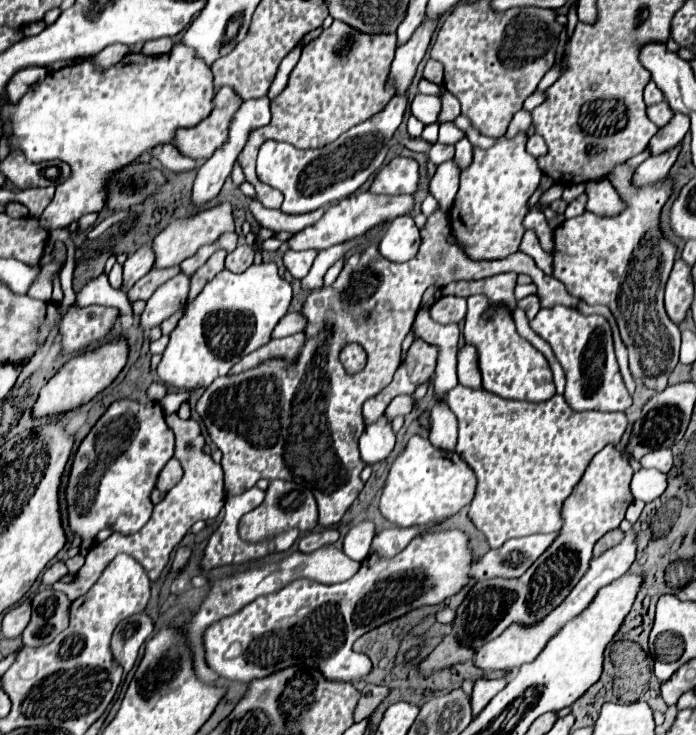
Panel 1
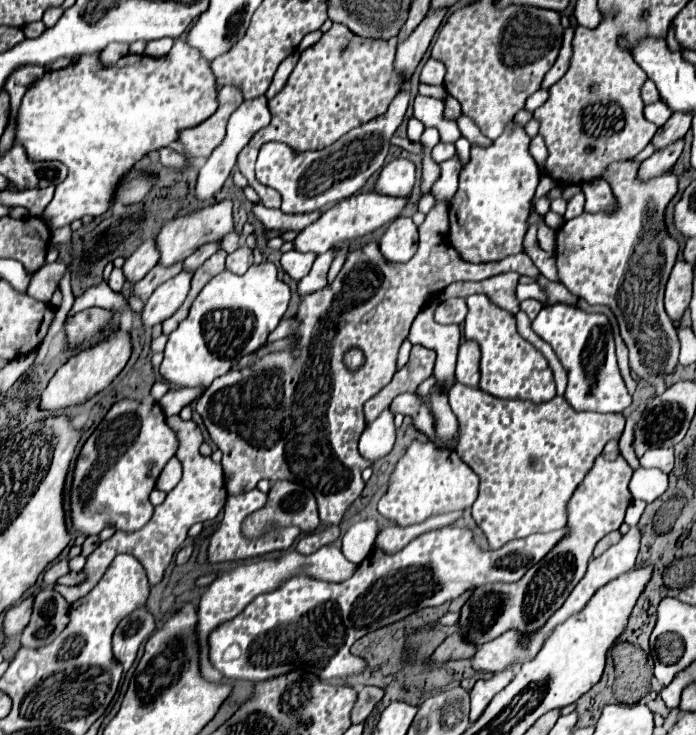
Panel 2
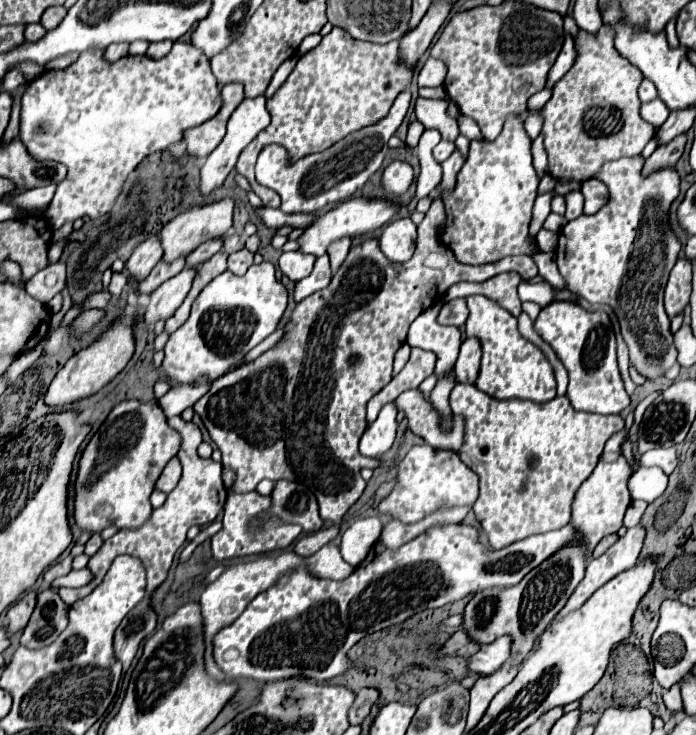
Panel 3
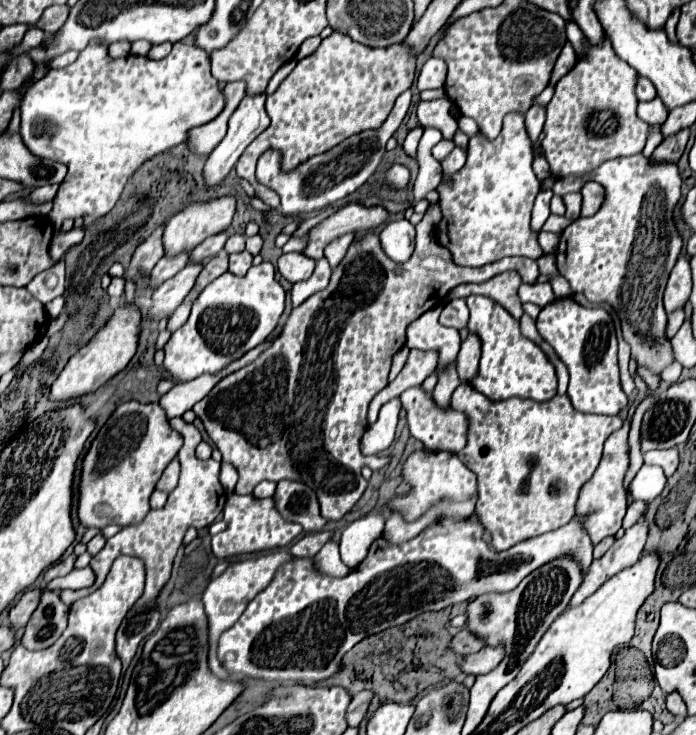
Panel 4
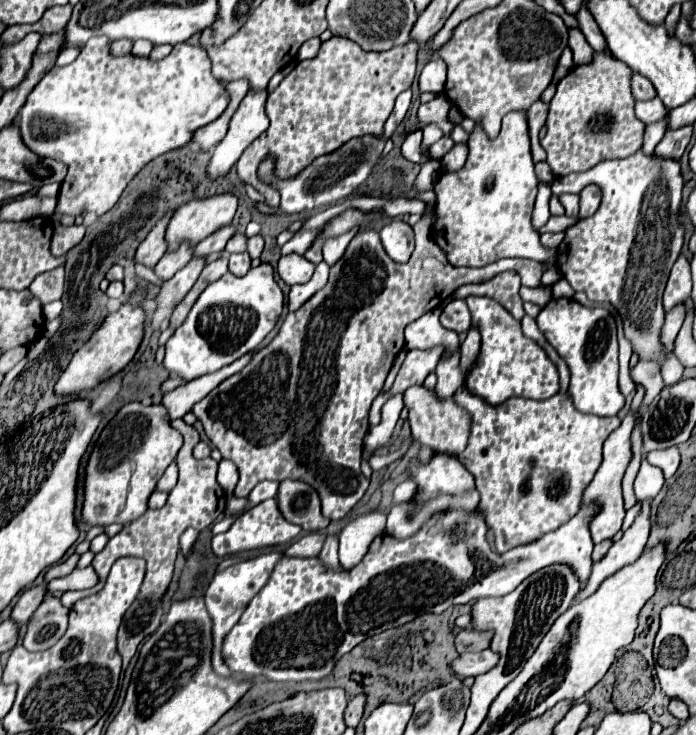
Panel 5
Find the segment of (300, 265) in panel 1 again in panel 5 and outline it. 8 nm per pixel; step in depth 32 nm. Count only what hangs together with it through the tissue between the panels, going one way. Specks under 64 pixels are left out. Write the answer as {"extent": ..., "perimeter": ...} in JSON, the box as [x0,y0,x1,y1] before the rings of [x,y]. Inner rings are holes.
{"extent":[278,254,314,286],"perimeter":[[[300,254],[282,256],[280,262],[278,262],[278,274],[290,286],[308,282],[312,272],[314,272],[314,264],[310,260],[306,260],[304,256],[300,256]]]}

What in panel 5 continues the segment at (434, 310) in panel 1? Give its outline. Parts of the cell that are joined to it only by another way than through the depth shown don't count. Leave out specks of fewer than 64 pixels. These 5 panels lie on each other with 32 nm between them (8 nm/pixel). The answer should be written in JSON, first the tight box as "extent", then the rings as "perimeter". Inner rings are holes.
{"extent":[440,300,470,334],"perimeter":[[[452,300],[452,302],[448,302],[446,308],[442,310],[440,324],[444,328],[456,330],[458,334],[468,332],[468,328],[470,328],[470,312],[468,312],[466,302],[464,300]]]}

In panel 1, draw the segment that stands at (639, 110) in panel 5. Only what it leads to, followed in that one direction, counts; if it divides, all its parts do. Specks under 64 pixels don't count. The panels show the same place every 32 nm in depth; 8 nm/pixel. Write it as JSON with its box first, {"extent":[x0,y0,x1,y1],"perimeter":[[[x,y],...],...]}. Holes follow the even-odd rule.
{"extent":[648,102,674,128],"perimeter":[[[666,102],[664,104],[654,104],[654,106],[648,106],[648,118],[658,128],[662,128],[662,126],[666,126],[674,118],[674,112],[672,112],[672,108],[668,108]]]}

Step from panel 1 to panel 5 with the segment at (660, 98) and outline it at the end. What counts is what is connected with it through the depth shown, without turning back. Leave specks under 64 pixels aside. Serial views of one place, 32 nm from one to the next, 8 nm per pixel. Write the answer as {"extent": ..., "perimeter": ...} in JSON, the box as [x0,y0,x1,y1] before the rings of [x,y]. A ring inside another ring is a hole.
{"extent":[632,74,656,100],"perimeter":[[[634,74],[632,76],[632,94],[636,96],[636,100],[652,100],[656,96],[656,88],[642,74]]]}

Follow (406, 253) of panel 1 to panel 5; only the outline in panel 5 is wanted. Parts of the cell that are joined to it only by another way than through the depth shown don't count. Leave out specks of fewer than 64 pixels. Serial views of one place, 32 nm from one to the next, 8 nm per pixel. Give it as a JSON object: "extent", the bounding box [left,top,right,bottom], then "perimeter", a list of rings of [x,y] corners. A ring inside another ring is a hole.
{"extent":[380,220,414,262],"perimeter":[[[392,220],[380,230],[382,246],[394,262],[408,262],[414,250],[414,230],[404,220]]]}

